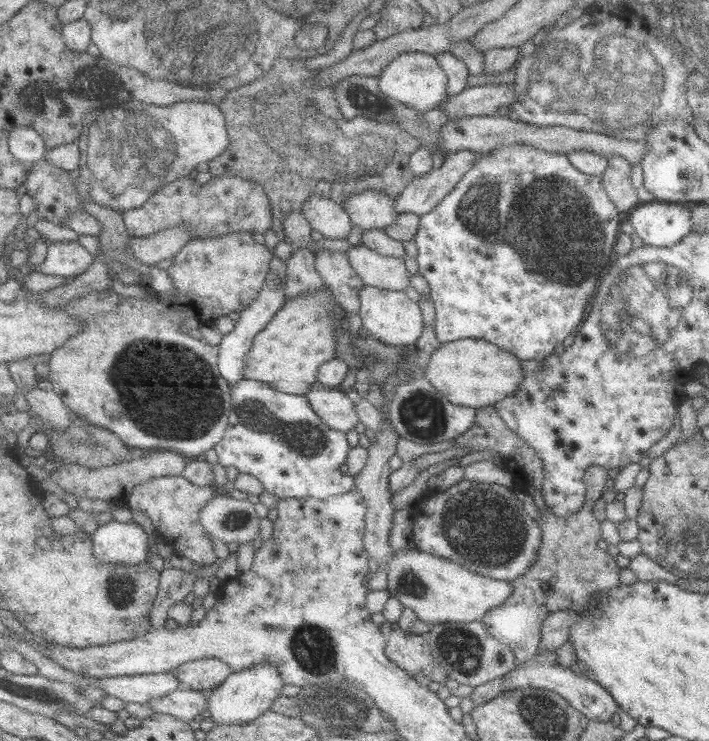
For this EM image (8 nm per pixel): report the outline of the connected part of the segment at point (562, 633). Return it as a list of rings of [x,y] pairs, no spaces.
[[[561,609],[549,613],[540,627],[540,640],[537,654],[555,651],[569,638],[568,628],[571,623],[578,621],[578,613],[573,610]]]

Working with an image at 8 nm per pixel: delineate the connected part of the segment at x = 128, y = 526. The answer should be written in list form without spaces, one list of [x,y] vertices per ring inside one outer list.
[[[137,521],[100,526],[92,535],[94,553],[102,563],[139,564],[148,560],[149,533]]]

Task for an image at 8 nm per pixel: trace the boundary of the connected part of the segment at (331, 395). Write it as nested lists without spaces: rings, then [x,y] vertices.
[[[317,382],[306,398],[313,411],[333,430],[347,433],[361,423],[356,404],[340,388],[332,389]]]

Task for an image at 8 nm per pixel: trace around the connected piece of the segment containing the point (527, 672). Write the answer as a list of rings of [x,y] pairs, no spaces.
[[[535,660],[526,661],[524,664],[516,665],[515,668],[506,672],[503,676],[502,691],[513,690],[514,688],[542,688],[552,690],[555,694],[561,695],[575,710],[583,716],[596,721],[609,721],[611,715],[617,710],[616,703],[612,696],[593,679],[586,676],[578,676],[571,669],[564,669],[560,665],[547,665],[536,663]]]

